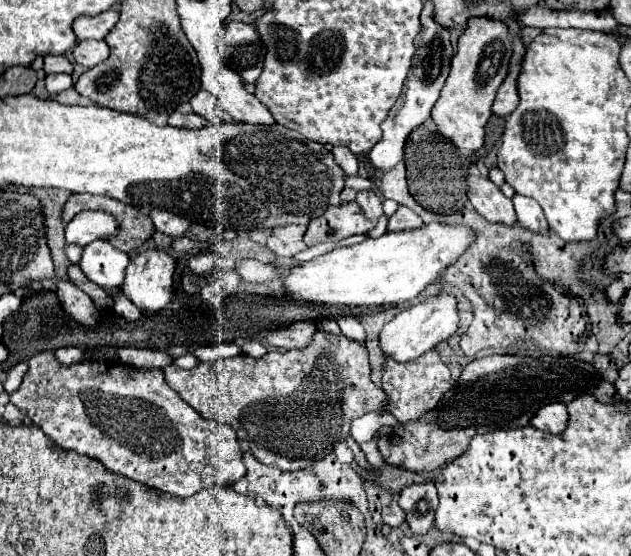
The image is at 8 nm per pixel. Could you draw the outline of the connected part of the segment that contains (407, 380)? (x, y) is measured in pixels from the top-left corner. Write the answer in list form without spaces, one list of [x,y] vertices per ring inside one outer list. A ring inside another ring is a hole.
[[[430,349],[430,353],[424,353],[422,357],[406,363],[390,361],[386,357],[384,361],[384,377],[382,377],[382,391],[386,395],[388,413],[392,413],[398,421],[412,421],[422,417],[428,409],[436,407],[440,397],[450,389],[450,369],[440,359],[440,353],[436,349]]]

